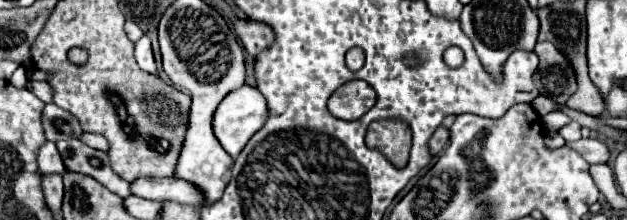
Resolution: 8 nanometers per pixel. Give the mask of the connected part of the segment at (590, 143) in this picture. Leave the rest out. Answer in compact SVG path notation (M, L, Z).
M581 138L577 142L569 142L571 148L575 148L577 152L581 152L581 156L589 162L589 164L605 164L609 160L609 148L595 138Z

